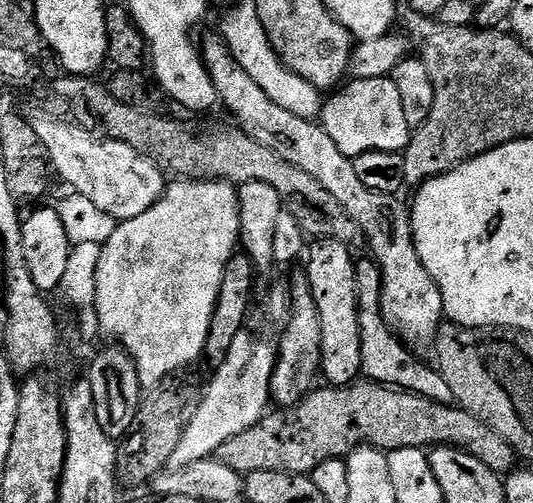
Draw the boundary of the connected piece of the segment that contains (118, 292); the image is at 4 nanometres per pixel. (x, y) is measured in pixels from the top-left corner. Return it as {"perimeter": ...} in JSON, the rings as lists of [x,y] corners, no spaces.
{"perimeter":[[[172,186],[165,187],[164,194],[160,200],[152,207],[139,213],[138,216],[129,220],[117,223],[114,234],[100,249],[98,258],[97,280],[96,280],[96,323],[101,333],[105,332],[108,336],[113,336],[113,341],[118,342],[119,347],[127,350],[132,355],[132,361],[136,364],[138,378],[140,379],[141,389],[152,388],[158,382],[162,382],[170,375],[184,370],[187,364],[192,364],[196,359],[204,356],[206,338],[210,334],[210,322],[216,313],[218,294],[222,286],[222,274],[226,270],[226,262],[237,251],[241,243],[240,236],[240,210],[239,207],[232,208],[199,208],[194,201],[188,200],[184,208],[176,208],[176,192]]]}

